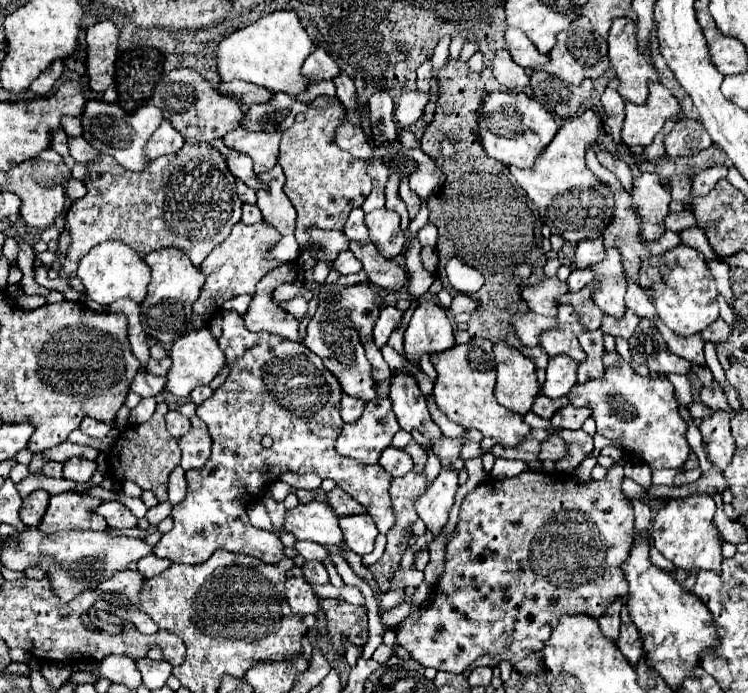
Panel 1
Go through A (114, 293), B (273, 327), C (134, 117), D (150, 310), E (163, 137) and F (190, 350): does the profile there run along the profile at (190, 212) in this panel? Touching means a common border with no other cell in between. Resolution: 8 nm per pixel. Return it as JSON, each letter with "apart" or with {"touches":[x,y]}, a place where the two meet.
{"A":{"touches":[106,241]},"B":"apart","C":{"touches":[122,165]},"D":{"touches":[177,249]},"E":{"touches":[167,154]},"F":"apart"}

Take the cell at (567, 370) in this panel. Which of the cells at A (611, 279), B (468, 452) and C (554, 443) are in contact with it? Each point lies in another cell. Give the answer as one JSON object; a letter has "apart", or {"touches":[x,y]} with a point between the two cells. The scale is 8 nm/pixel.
{"A":"apart","B":"apart","C":"apart"}

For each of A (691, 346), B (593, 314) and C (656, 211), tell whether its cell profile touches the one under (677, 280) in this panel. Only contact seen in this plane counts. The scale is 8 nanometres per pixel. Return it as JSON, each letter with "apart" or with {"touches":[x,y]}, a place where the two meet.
{"A":{"touches":[673,330]},"B":"apart","C":"apart"}

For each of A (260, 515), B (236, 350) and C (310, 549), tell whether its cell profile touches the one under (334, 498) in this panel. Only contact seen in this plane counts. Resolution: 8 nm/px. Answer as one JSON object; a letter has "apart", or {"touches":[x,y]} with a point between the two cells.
{"A":"apart","B":{"touches":[352,497]},"C":"apart"}

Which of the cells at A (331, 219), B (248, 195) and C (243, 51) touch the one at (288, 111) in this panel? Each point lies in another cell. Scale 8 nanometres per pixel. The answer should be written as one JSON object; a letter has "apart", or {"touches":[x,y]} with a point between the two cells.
{"A":{"touches":[294,120]},"B":"apart","C":{"touches":[285,93]}}

